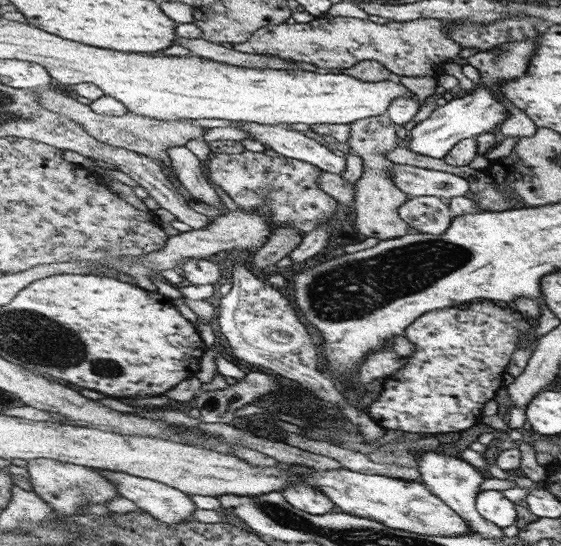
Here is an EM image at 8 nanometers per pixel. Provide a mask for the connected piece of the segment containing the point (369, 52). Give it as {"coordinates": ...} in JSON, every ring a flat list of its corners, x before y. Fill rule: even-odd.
{"coordinates":[[315,16,308,23,269,25,257,29,248,41,240,44,233,44,233,49,240,53,276,55,281,58,288,58,294,61,305,61,313,63,317,67,336,69,343,71,352,67,359,61,378,60,390,73,404,77,414,76,432,76,434,71,442,69,443,65,449,60,456,60,460,50,460,45,452,41,448,35,449,28,452,26,452,20,433,20,430,18,413,19,412,21,388,21,386,24,377,24,376,22,359,19,354,17,335,17]]}

